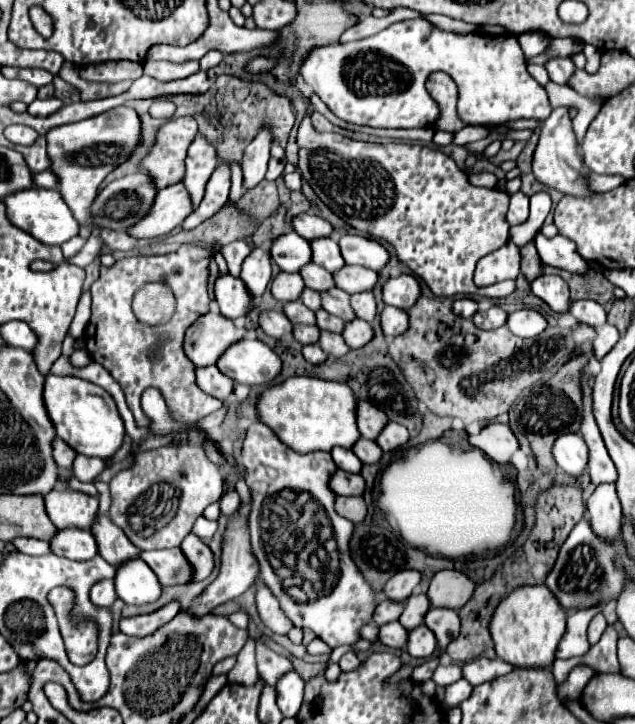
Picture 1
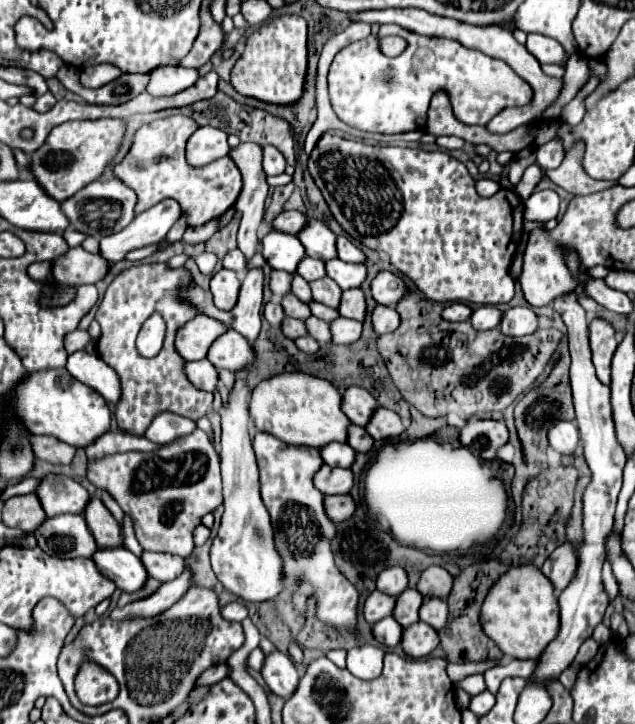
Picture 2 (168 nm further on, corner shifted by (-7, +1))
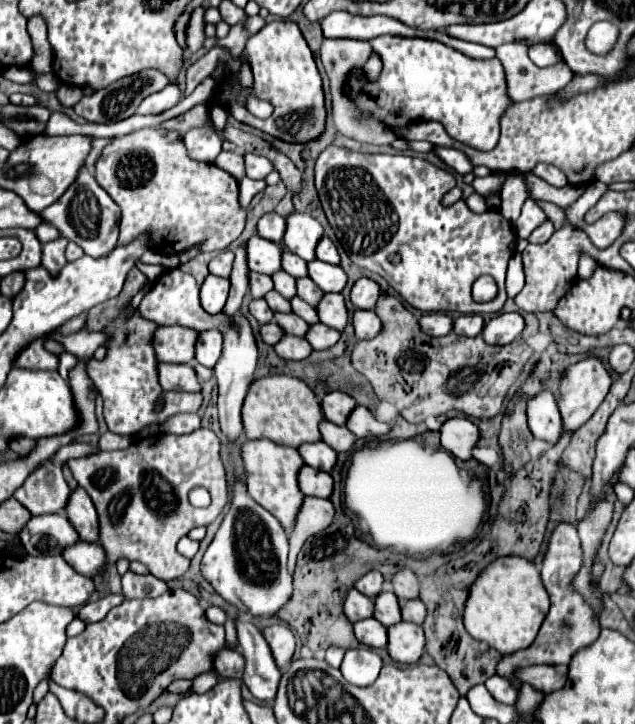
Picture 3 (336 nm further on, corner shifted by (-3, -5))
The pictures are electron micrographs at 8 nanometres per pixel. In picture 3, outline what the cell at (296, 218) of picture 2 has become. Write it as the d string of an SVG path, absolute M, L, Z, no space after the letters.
M276 212L264 214L258 220L258 234L266 240L274 240L274 242L282 242L286 232L286 220L282 216L278 216Z

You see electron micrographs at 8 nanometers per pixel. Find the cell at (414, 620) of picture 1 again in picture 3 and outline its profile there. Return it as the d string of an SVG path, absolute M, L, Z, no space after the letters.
M384 590L380 596L374 598L376 610L374 610L374 618L378 622L382 622L386 628L394 626L398 622L402 622L402 610L400 610L400 600L396 598L396 594L392 590Z

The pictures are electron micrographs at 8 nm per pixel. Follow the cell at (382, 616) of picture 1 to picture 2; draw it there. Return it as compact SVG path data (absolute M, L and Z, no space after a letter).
M374 590L374 592L366 598L366 602L364 602L362 616L366 618L368 624L374 624L374 622L378 622L380 618L392 616L392 608L394 608L394 604L396 604L396 602L394 602L392 596Z

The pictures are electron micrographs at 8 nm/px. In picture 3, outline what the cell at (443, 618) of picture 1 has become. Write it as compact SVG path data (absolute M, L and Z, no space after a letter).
M406 600L402 602L402 618L406 622L414 622L414 624L424 624L426 620L426 606L422 600Z

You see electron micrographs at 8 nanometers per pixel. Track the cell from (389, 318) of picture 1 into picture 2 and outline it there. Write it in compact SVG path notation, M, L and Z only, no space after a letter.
M374 306L372 310L372 328L374 328L374 334L376 336L382 336L382 334L388 334L392 330L396 330L400 326L400 316L394 308L390 306Z

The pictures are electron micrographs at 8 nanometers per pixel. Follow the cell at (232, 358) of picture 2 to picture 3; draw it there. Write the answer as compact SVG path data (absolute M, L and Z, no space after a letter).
M216 330L200 332L200 342L196 342L196 360L206 366L214 368L222 356L222 336Z

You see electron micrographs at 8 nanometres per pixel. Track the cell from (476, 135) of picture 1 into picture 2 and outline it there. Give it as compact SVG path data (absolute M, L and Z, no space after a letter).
M440 136L440 138L436 138L436 144L440 148L446 148L446 150L456 150L456 148L464 146L464 140L454 138L454 136Z

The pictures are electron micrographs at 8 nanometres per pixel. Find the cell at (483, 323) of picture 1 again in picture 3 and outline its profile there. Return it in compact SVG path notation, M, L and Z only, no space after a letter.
M466 314L454 320L454 332L464 336L480 336L484 330L484 318L480 314Z

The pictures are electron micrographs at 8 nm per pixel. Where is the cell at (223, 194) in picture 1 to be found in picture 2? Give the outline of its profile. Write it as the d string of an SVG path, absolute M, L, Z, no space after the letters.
M170 116L144 124L136 130L130 152L112 168L114 176L136 192L136 214L162 202L164 198L174 198L180 204L182 214L186 214L188 226L196 228L234 206L242 190L242 176L228 156L226 160L216 160L200 168L188 166L186 162L186 142L198 127L188 116Z

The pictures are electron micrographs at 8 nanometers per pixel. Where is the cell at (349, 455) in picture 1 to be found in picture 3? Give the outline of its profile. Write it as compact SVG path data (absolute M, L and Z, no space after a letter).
M314 442L314 444L302 444L300 446L300 456L306 464L310 464L316 470L330 472L336 466L336 450L332 450L326 442Z

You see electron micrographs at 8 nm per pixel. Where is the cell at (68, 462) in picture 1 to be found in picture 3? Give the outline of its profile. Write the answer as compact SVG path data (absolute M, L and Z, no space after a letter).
M12 440L10 450L14 450L18 456L28 456L36 448L36 440Z

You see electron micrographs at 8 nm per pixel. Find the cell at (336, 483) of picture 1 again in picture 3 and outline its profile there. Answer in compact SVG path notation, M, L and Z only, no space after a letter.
M302 466L298 474L298 484L304 496L318 496L318 498L330 498L334 488L334 480L328 472L320 472L310 466Z

